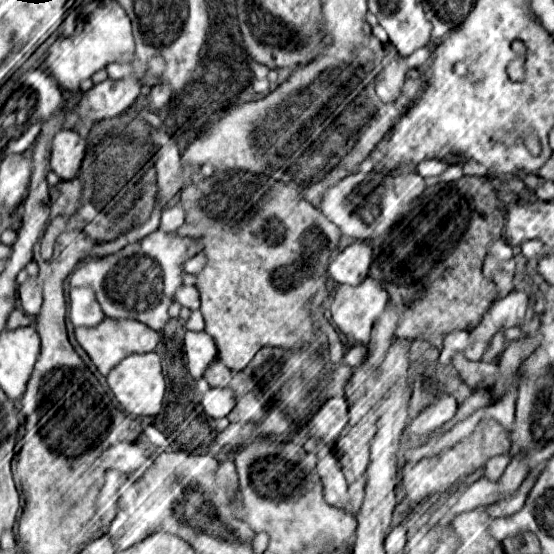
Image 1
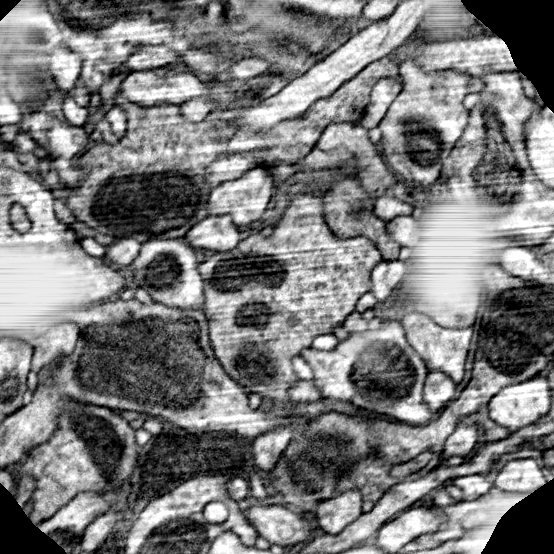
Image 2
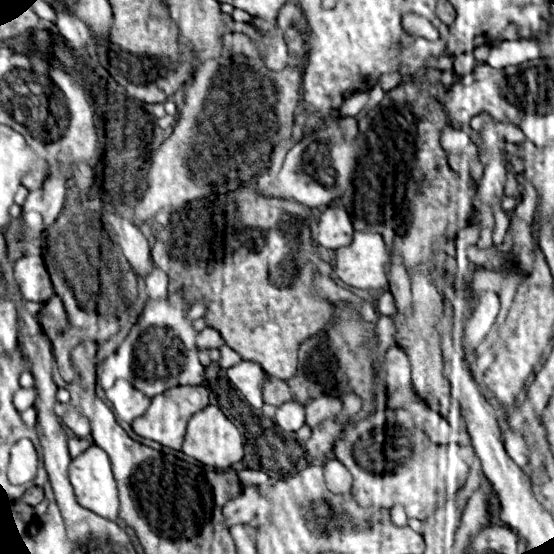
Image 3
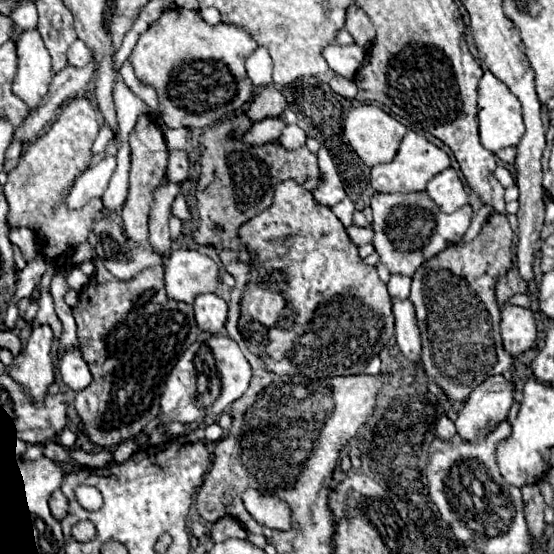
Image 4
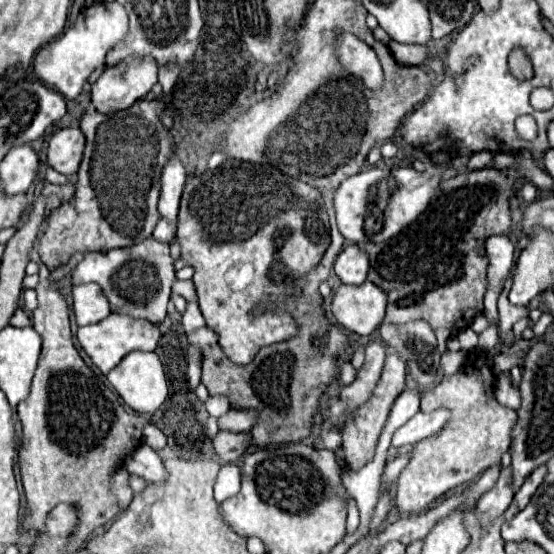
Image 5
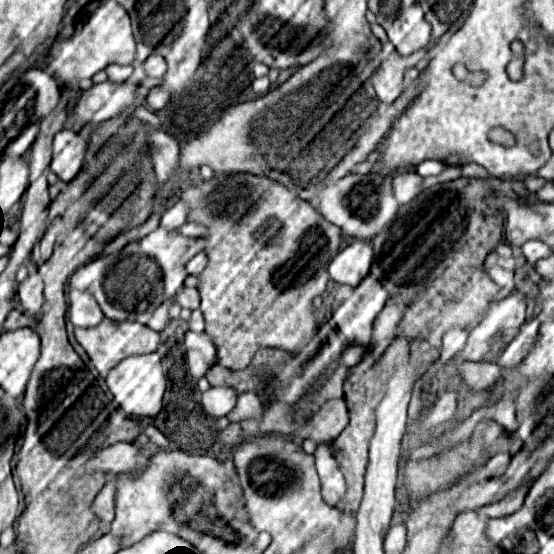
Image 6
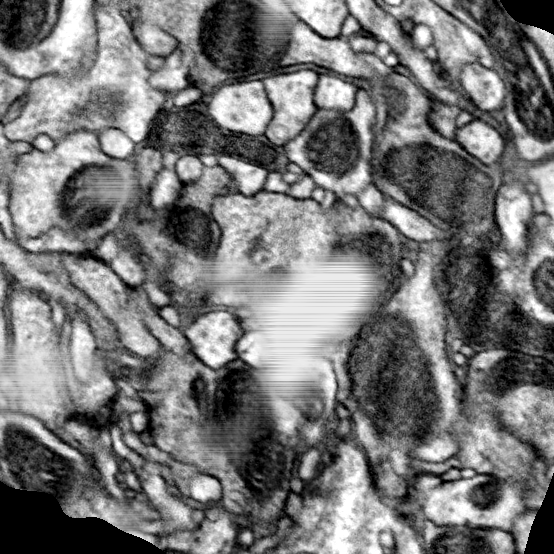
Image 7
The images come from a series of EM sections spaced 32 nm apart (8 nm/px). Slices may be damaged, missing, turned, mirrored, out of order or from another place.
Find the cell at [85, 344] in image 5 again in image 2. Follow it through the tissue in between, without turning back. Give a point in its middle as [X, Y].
[443, 348]

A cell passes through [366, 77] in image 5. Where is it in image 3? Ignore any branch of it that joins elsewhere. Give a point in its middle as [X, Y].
[238, 43]

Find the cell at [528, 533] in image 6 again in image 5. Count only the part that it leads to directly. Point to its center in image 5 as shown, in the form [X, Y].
[521, 553]

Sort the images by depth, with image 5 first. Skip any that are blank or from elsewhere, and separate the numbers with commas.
5, 4, 7, 3, 1, 6, 2

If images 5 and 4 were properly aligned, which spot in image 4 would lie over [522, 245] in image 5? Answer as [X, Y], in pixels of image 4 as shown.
[55, 386]

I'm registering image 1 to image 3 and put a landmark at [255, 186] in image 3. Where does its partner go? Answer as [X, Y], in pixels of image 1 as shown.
[305, 188]

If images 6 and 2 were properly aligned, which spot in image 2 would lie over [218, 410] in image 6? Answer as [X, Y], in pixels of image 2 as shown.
[413, 224]

